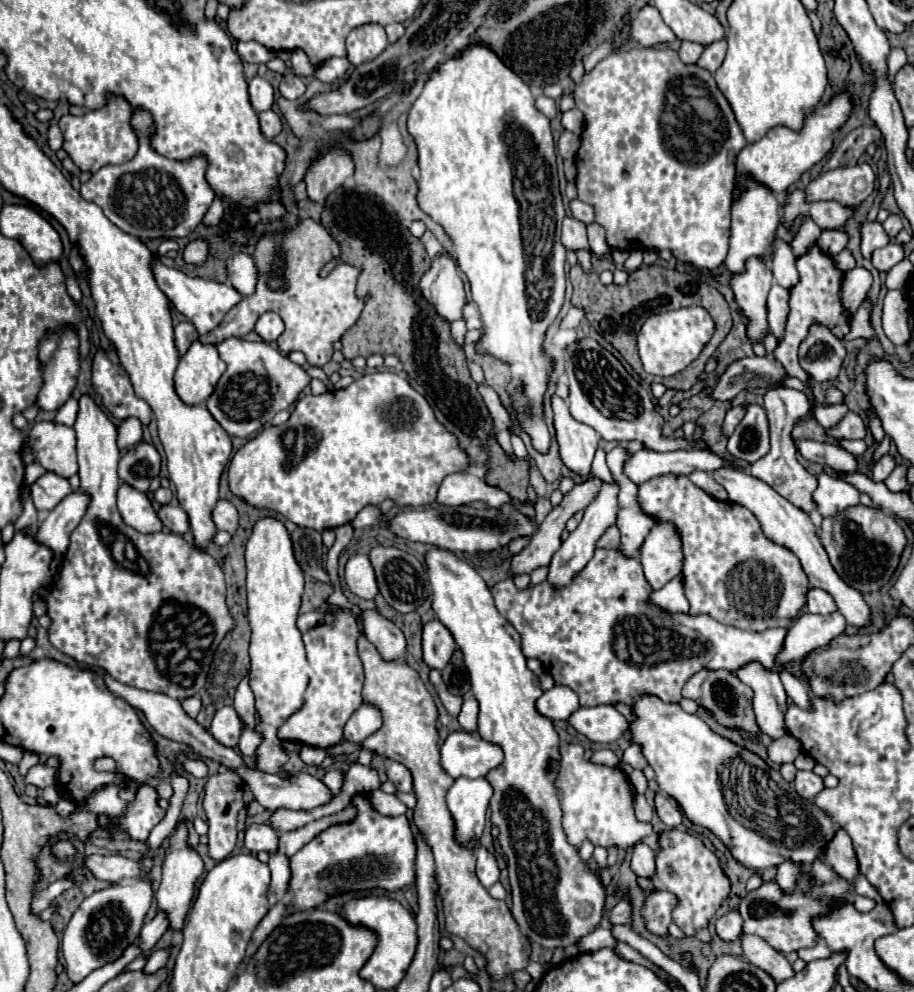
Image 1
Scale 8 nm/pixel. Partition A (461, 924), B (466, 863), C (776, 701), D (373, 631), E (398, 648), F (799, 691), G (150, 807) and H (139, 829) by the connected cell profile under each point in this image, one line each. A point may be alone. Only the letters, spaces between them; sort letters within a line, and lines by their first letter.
A B
C
D E
F
G H

